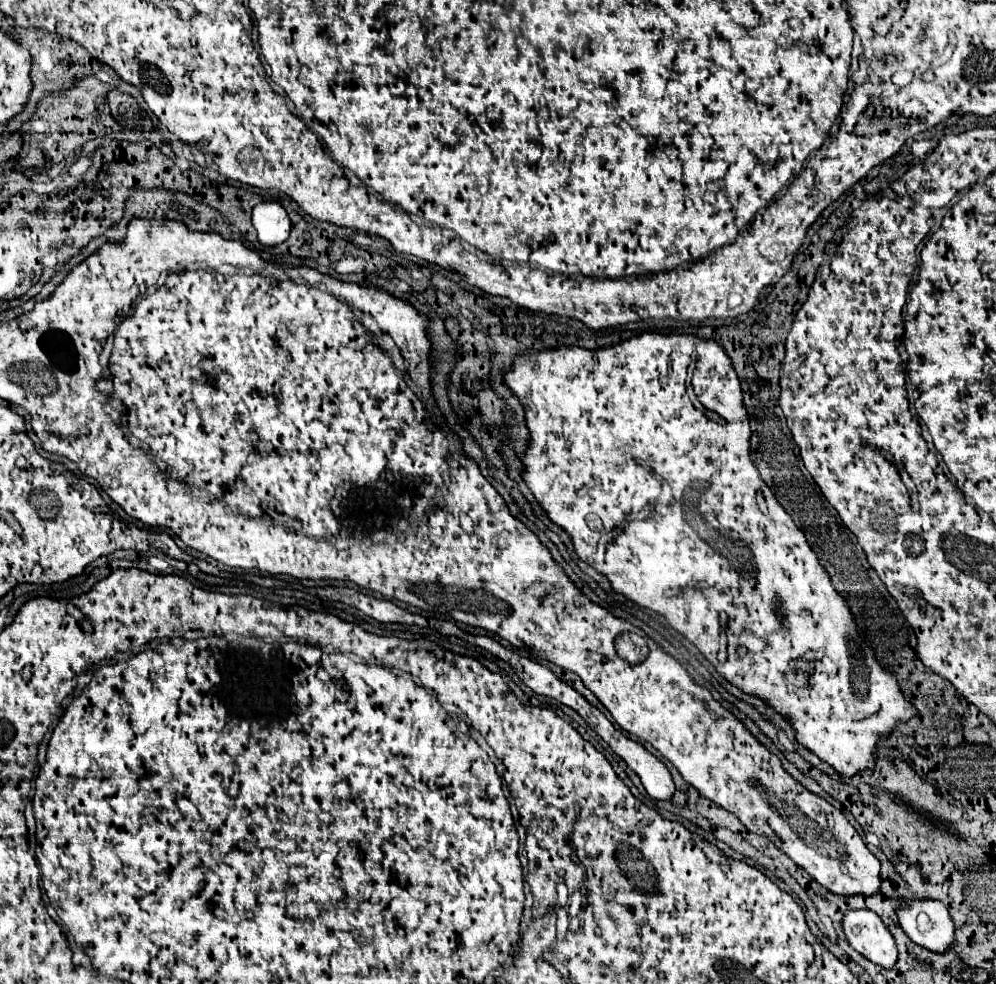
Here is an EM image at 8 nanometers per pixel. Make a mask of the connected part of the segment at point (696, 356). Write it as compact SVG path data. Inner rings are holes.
M644 332L640 336L622 340L612 346L602 346L598 350L586 350L580 346L566 346L558 344L558 348L544 348L544 350L528 350L524 356L516 356L512 360L510 370L502 372L504 384L514 392L514 396L524 406L524 418L530 432L530 442L526 452L518 454L520 462L524 464L522 478L526 486L532 490L536 502L548 514L548 518L558 524L562 530L570 534L574 552L582 562L588 562L596 572L604 574L610 580L614 592L622 594L624 598L654 610L656 614L664 616L668 624L682 634L688 642L692 642L704 658L722 674L730 684L740 688L750 696L758 696L770 708L774 708L780 716L784 716L796 732L796 740L816 754L820 760L828 762L842 778L852 778L862 770L874 768L878 754L876 746L880 740L886 740L890 732L896 728L896 722L910 720L918 714L910 698L900 692L898 680L892 670L876 660L874 650L864 646L862 632L856 626L854 614L846 604L846 598L838 594L830 582L828 572L818 562L818 554L808 546L806 534L796 526L792 516L780 506L770 486L758 476L754 462L750 458L750 418L742 402L742 386L740 378L734 370L734 364L726 350L716 340L700 340L696 336L676 336L676 334L660 334L660 332ZM696 362L692 372L692 392L698 400L698 406L690 400L686 392L686 378L690 364ZM590 512L596 514L602 522L598 530L590 528ZM690 512L700 516L696 522L704 522L710 530L712 540L706 542L692 526L690 526ZM604 534L614 534L614 540L604 546ZM720 612L728 616L726 622L726 636L728 636L728 660L718 660L718 640L722 632Z

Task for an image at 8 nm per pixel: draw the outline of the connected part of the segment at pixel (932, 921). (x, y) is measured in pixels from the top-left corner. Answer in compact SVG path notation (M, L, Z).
M912 900L900 904L898 918L902 930L922 948L944 954L954 946L954 920L938 900Z

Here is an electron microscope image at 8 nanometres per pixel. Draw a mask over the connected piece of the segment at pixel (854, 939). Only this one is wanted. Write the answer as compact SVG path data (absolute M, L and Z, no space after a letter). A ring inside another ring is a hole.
M850 910L844 916L842 926L850 946L864 958L882 968L892 968L896 964L898 950L894 936L878 918L878 914L870 910Z

